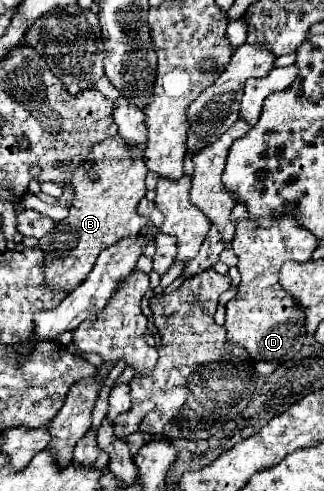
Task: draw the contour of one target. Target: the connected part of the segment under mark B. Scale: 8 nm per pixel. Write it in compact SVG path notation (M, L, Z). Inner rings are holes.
M119 135L97 143L89 151L89 159L73 169L73 189L75 199L69 215L59 221L53 233L39 239L39 249L45 253L45 281L49 289L59 293L69 293L93 269L97 253L115 245L125 237L137 237L147 225L147 219L137 213L137 203L147 193L145 177L149 169L143 163L143 147L129 149ZM91 173L97 173L93 179Z

